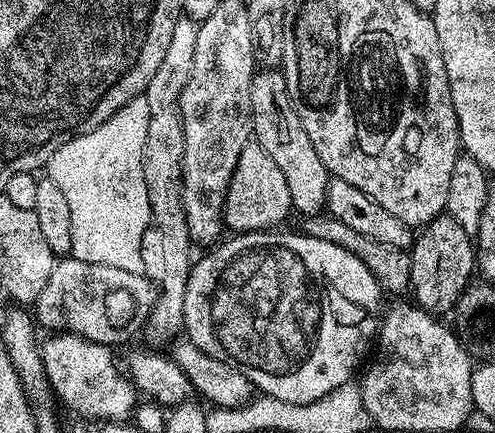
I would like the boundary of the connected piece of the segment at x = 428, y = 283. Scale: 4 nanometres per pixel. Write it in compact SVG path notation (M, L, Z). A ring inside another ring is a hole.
M440 215L418 230L415 243L409 250L411 259L411 284L409 293L414 304L436 315L442 309L450 310L461 294L472 284L477 273L475 244L472 236L467 234L457 223L457 219Z

